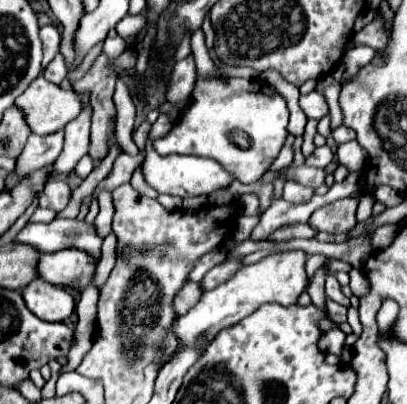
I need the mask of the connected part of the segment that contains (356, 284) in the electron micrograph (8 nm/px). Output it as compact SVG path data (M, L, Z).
M352 269L350 271L350 289L356 297L364 297L370 289L370 283L368 283L368 277L364 275L362 269Z

